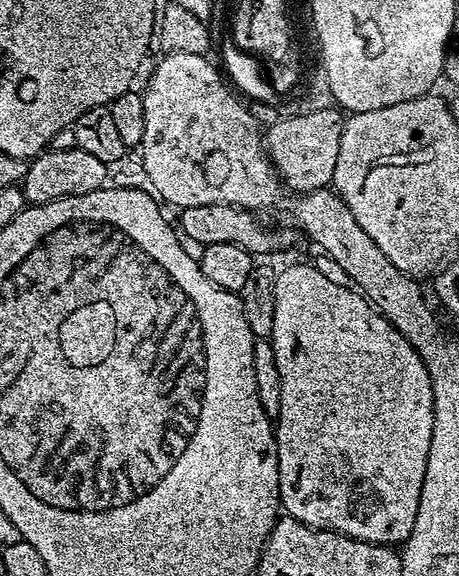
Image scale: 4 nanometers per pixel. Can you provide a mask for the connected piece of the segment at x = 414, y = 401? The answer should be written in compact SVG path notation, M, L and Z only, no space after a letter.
M292 264L289 268L276 272L274 330L270 339L274 362L278 366L278 378L282 382L280 414L274 420L280 506L287 515L303 524L311 524L313 528L326 528L371 544L400 546L410 538L414 530L414 518L418 518L418 502L422 498L422 482L426 478L430 438L434 434L434 390L430 374L414 346L410 346L408 339L383 314L376 311L372 303L355 287L344 284L331 280L312 264Z

